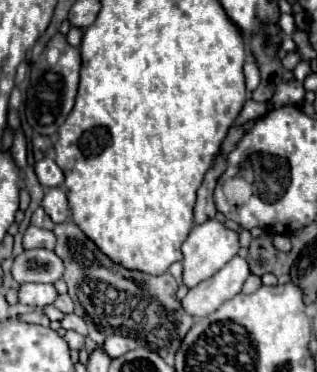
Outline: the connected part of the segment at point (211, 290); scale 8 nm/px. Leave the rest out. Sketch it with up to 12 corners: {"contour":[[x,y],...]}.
{"contour":[[236,255],[182,305],[194,317],[214,313],[240,293],[250,267]]}

